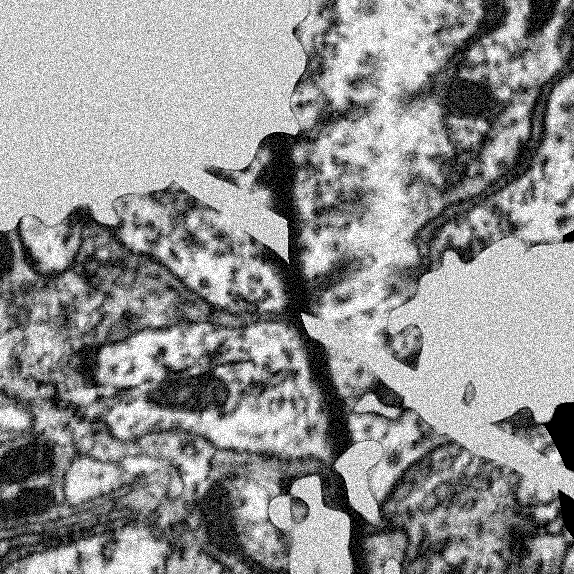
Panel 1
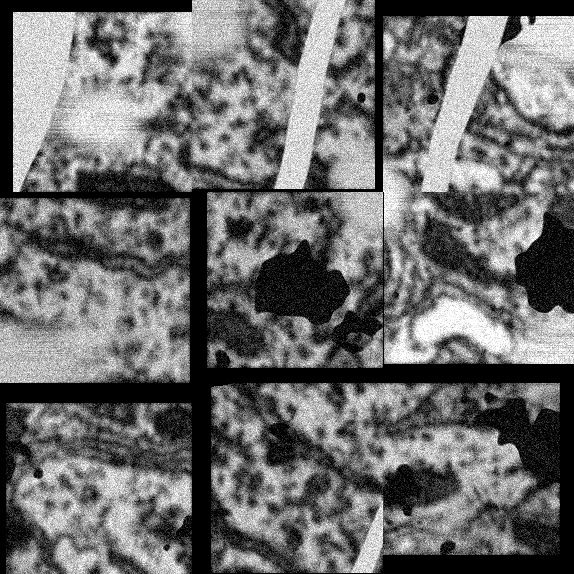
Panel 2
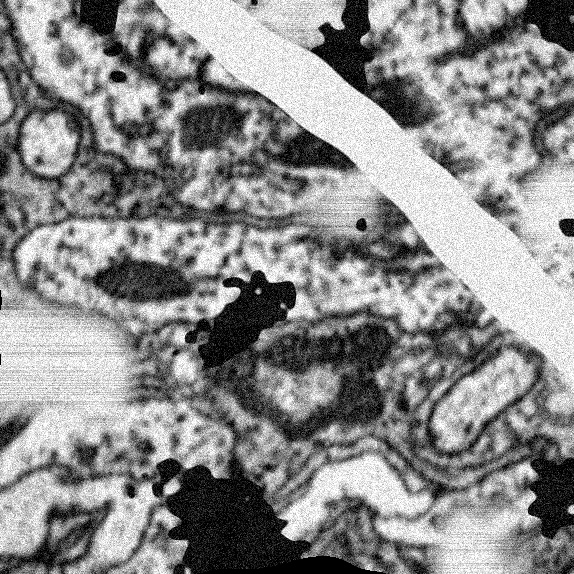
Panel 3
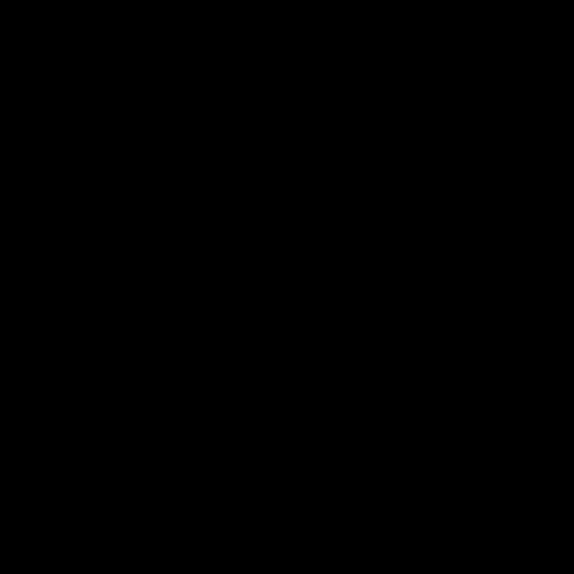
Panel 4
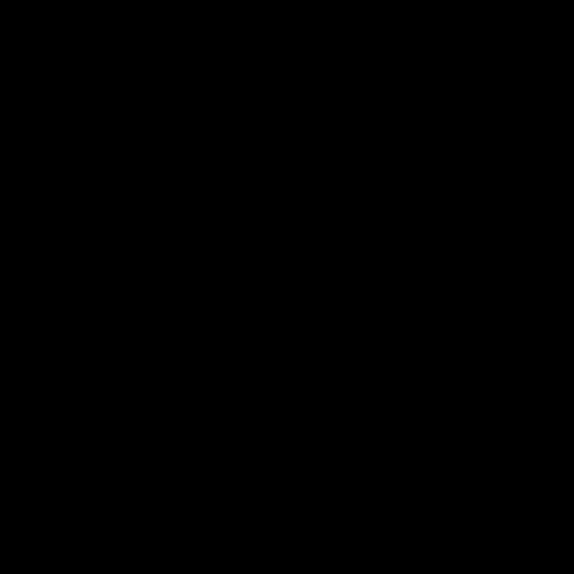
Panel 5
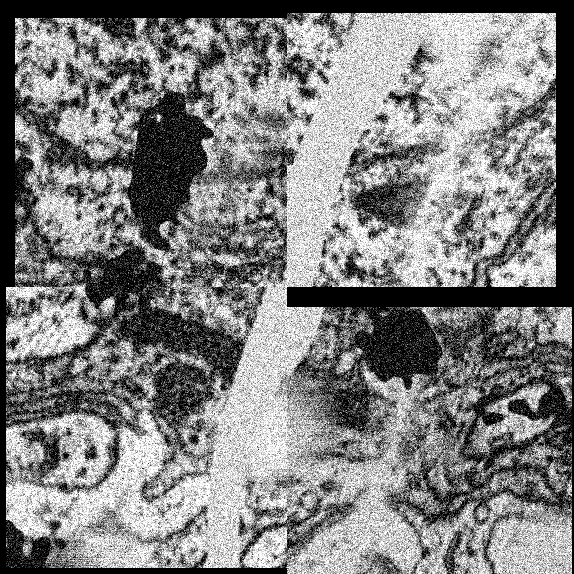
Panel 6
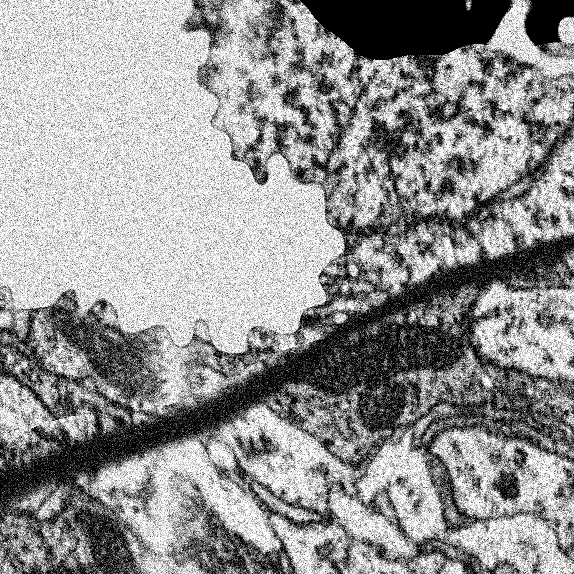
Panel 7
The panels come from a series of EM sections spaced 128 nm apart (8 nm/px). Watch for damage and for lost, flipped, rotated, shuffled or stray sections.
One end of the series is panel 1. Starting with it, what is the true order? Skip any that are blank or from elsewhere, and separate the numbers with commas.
1, 2, 3, 6, 7

